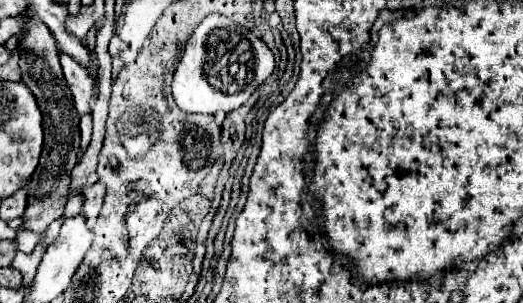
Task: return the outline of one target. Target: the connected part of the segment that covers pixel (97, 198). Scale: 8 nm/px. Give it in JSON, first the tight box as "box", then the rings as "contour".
{"box":[81,182,103,222],"contour":[[[95,182],[83,188],[83,210],[81,214],[85,216],[87,222],[93,222],[103,206],[103,184]]]}

